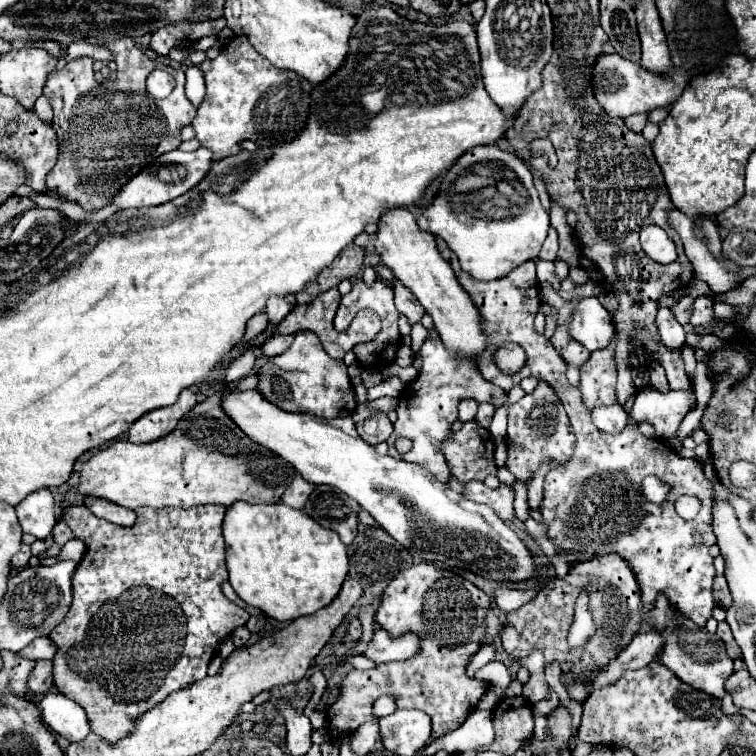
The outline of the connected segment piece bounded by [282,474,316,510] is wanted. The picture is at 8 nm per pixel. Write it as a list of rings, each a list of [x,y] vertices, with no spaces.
[[[300,474],[292,480],[292,484],[286,488],[286,492],[284,492],[284,496],[282,496],[282,502],[284,504],[288,504],[288,506],[292,506],[292,508],[304,508],[304,504],[306,504],[306,500],[308,500],[308,496],[312,494],[312,490],[314,490],[316,486],[314,484],[310,484],[310,482],[306,482]]]

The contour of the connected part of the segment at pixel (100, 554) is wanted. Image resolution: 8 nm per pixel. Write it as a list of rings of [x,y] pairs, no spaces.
[[[84,504],[70,506],[62,512],[62,520],[72,528],[74,536],[86,544],[86,554],[80,560],[80,564],[74,572],[74,578],[72,578],[72,592],[74,592],[72,606],[70,606],[68,614],[64,616],[64,620],[54,628],[54,632],[50,632],[50,640],[58,646],[58,652],[54,656],[54,684],[56,684],[58,692],[72,698],[86,710],[92,732],[108,742],[118,742],[122,736],[130,736],[130,732],[134,732],[134,724],[136,724],[138,716],[142,716],[142,712],[148,712],[150,708],[154,708],[156,704],[166,700],[168,694],[182,690],[182,688],[206,678],[208,662],[218,652],[218,646],[236,628],[244,626],[250,618],[250,614],[244,608],[230,602],[222,592],[222,582],[228,580],[228,570],[226,570],[226,560],[224,560],[226,544],[222,538],[222,520],[224,520],[226,508],[222,508],[222,506],[194,506],[194,508],[186,508],[186,510],[184,508],[156,508],[156,510],[154,508],[136,508],[134,512],[138,514],[138,520],[134,526],[128,526],[128,528],[116,526],[108,520],[94,516]]]

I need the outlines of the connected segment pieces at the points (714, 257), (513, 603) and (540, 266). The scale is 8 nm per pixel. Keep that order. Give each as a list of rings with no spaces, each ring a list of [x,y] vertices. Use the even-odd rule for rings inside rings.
[[[672,210],[668,218],[670,218],[670,226],[680,234],[680,238],[684,242],[684,252],[694,266],[694,274],[702,282],[706,282],[712,292],[724,294],[724,292],[730,292],[730,290],[742,286],[742,282],[746,280],[740,274],[742,266],[738,266],[738,264],[726,260],[726,256],[722,256],[722,238],[720,238],[718,226],[710,218],[706,218],[706,216],[692,216],[690,218],[690,216],[682,214],[680,210]]]
[[[542,586],[538,588],[528,588],[528,590],[512,590],[512,588],[498,588],[494,602],[502,612],[512,612],[516,608],[522,608],[522,604],[530,602],[538,592],[542,590]]]
[[[538,260],[538,262],[536,262],[536,270],[538,270],[538,280],[540,280],[540,282],[548,282],[548,284],[552,284],[554,288],[560,286],[560,278],[558,278],[556,272],[554,272],[554,262]]]

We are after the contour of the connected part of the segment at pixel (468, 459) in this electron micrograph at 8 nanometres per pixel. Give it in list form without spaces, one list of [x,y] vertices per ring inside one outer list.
[[[474,420],[466,422],[450,442],[444,442],[442,450],[452,476],[460,482],[484,480],[498,470],[494,462],[494,440],[490,432]]]

